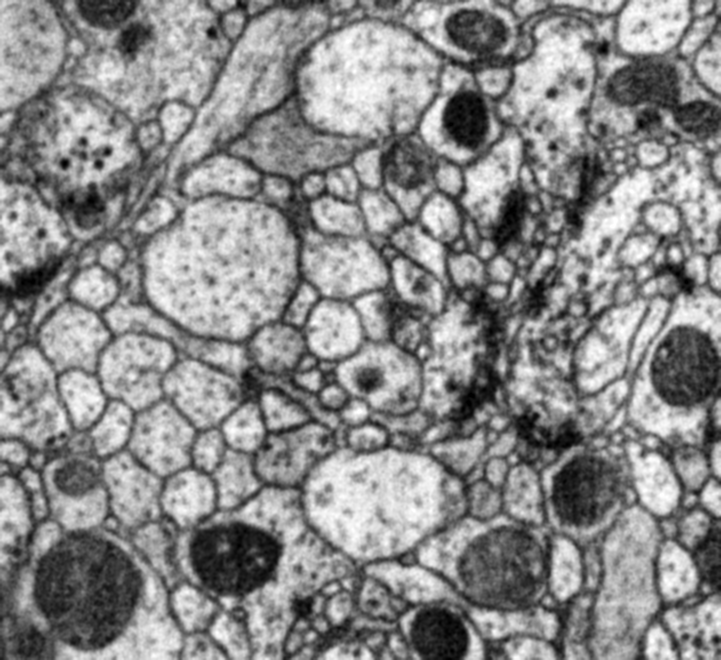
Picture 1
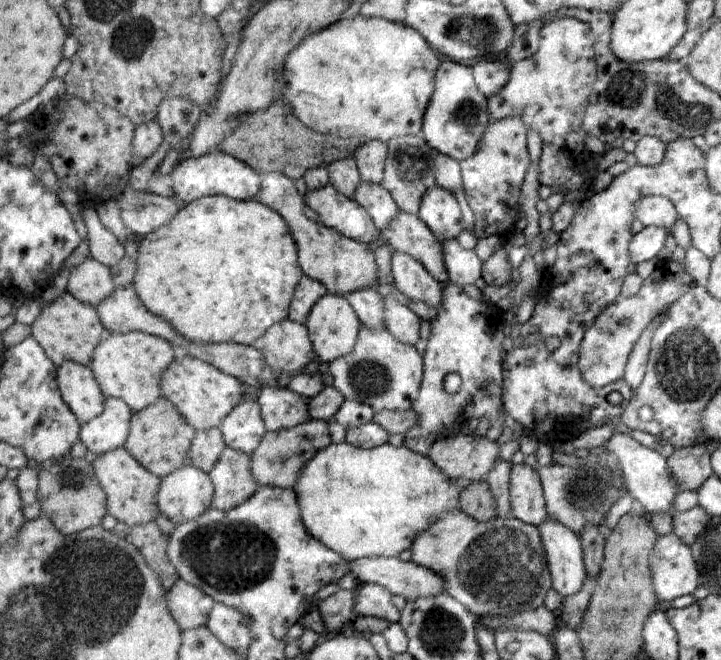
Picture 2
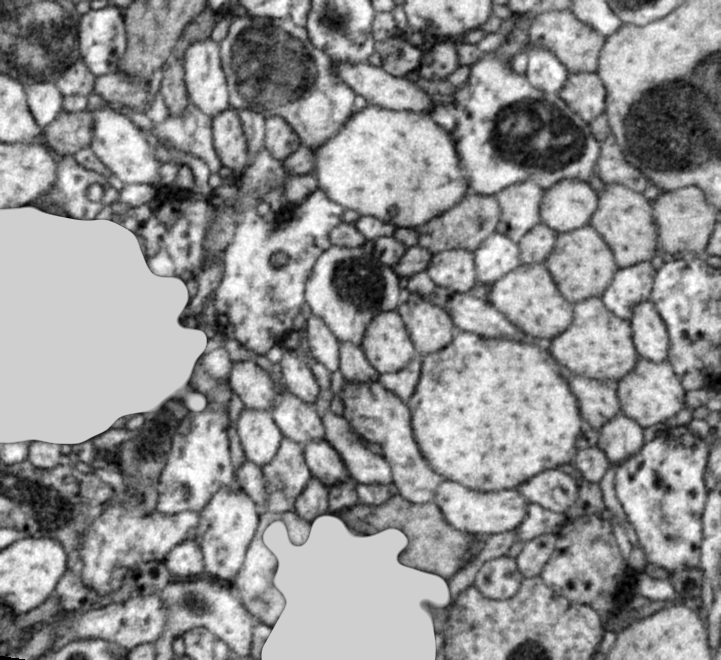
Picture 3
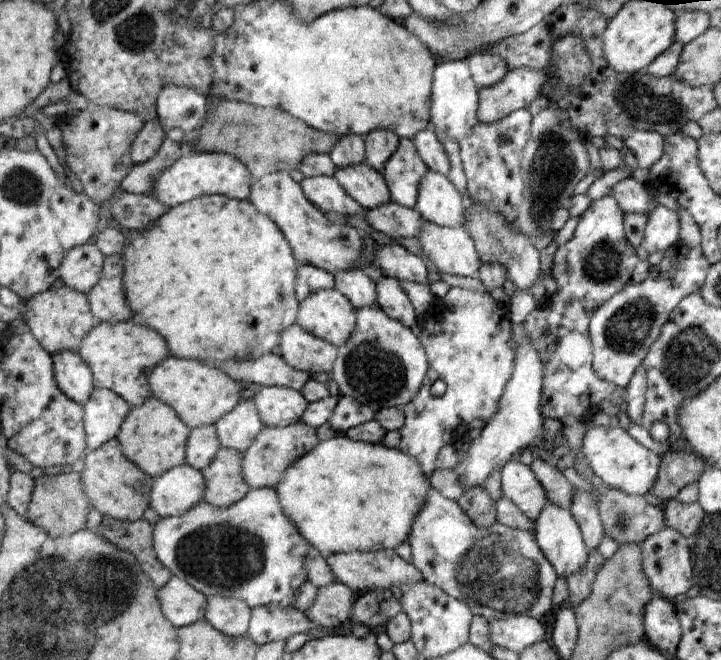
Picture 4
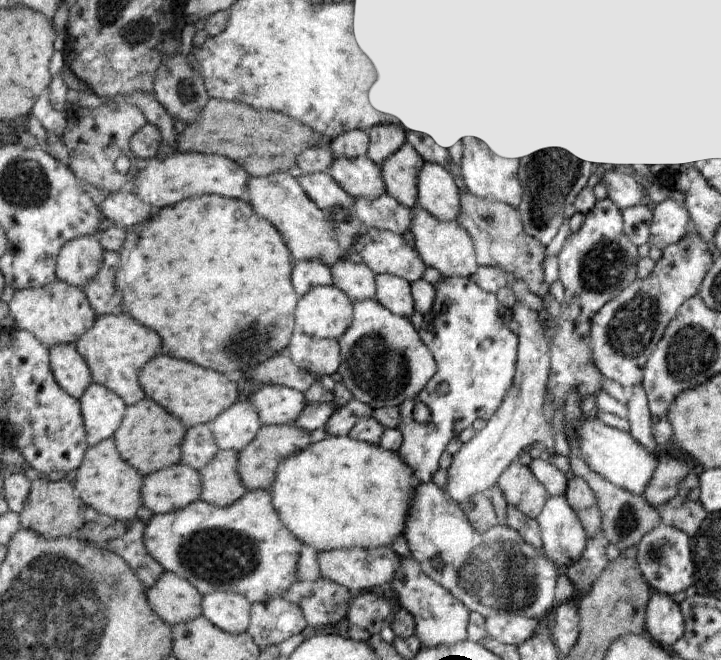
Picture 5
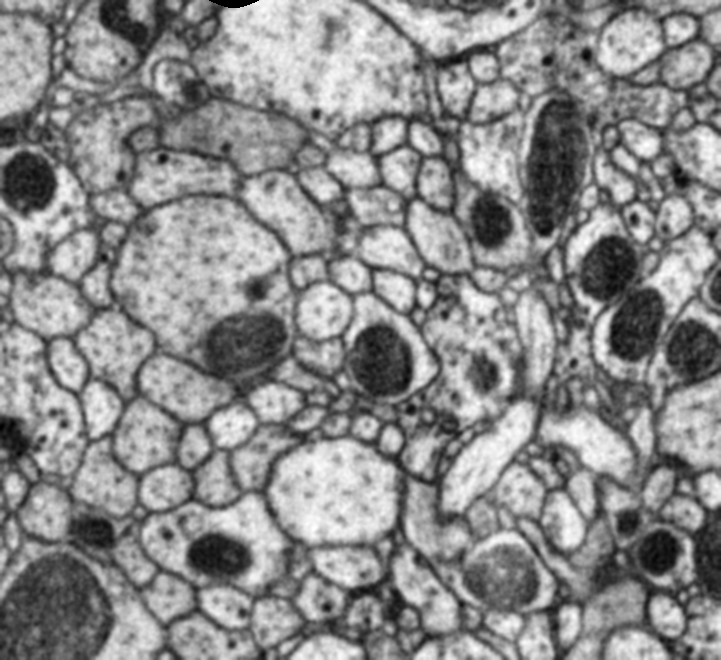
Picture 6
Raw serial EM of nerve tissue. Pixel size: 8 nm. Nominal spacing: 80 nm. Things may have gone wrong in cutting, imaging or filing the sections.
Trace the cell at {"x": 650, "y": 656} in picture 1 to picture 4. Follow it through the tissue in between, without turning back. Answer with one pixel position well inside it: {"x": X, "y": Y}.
{"x": 665, "y": 632}

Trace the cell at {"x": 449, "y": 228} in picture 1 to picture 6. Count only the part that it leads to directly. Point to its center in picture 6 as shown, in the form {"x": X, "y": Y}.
{"x": 436, "y": 181}

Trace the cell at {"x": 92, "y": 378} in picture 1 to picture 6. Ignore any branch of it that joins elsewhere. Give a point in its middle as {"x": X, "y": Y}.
{"x": 69, "y": 364}

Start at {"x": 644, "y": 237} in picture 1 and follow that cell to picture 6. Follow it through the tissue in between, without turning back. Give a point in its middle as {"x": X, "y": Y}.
{"x": 675, "y": 216}

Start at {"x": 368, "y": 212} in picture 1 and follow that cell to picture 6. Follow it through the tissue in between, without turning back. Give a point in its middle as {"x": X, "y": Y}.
{"x": 354, "y": 170}

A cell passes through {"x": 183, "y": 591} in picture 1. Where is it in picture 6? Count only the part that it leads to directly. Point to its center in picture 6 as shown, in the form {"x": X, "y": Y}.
{"x": 169, "y": 598}

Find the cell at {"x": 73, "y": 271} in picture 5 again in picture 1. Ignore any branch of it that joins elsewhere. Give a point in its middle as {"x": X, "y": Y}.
{"x": 95, "y": 288}

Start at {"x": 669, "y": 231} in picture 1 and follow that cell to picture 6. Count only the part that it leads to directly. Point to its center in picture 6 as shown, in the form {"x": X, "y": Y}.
{"x": 622, "y": 188}

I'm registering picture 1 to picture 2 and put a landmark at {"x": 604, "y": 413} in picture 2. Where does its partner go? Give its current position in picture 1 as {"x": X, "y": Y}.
{"x": 604, "y": 413}

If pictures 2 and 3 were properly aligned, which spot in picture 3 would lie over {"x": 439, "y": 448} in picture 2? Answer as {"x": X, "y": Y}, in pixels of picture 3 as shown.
{"x": 306, "y": 199}

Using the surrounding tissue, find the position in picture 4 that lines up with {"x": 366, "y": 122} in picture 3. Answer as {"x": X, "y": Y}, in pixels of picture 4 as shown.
{"x": 395, "y": 535}

